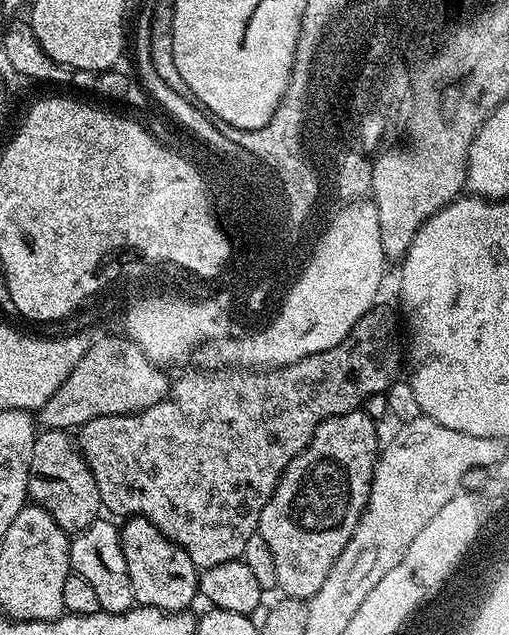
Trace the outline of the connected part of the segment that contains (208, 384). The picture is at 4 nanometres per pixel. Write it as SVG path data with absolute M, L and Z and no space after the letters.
M376 306L371 308L365 313L362 318L357 321L353 326L353 330L350 334L344 338L337 346L333 346L329 350L321 350L321 354L309 354L309 358L301 358L301 362L293 362L292 364L286 364L280 368L265 368L262 370L207 370L211 372L191 372L188 376L183 376L179 381L177 379L170 385L170 392L167 395L166 400L157 402L155 406L151 406L148 409L141 410L140 412L133 413L128 416L105 416L93 418L89 422L85 422L83 427L78 429L77 443L80 452L82 452L85 462L89 466L89 470L95 475L95 481L97 482L97 490L99 491L99 502L104 509L107 508L112 512L112 517L119 516L118 518L130 518L133 516L143 516L149 522L153 522L153 526L157 526L157 530L161 530L161 534L165 534L172 542L177 545L178 548L183 548L185 554L189 554L189 558L193 558L195 567L202 570L204 568L212 568L213 566L221 566L221 562L229 562L230 560L240 559L245 550L245 542L249 542L249 538L253 538L257 535L259 530L259 519L261 518L261 510L265 510L265 506L269 502L269 498L273 494L273 490L277 486L277 482L281 478L281 474L289 466L289 462L293 462L293 458L297 458L297 454L301 454L301 450L305 450L307 443L313 438L313 434L317 430L317 426L323 420L329 418L338 417L346 412L353 412L362 409L363 403L368 400L373 394L384 394L387 391L387 387L394 382L400 375L399 372L399 328L401 332L401 324L395 321L395 316L387 308L382 306Z

